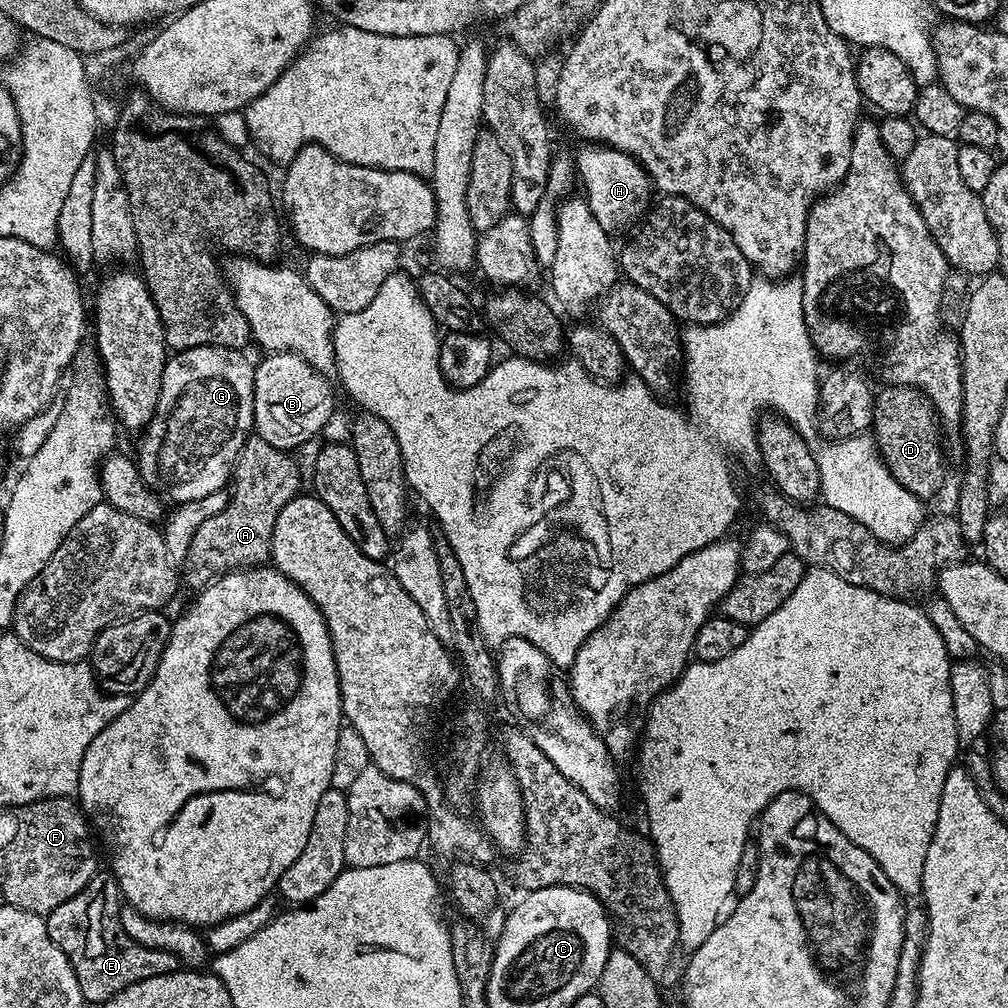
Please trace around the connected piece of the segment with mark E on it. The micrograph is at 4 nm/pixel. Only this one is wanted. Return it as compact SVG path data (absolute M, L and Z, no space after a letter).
M100 870L82 890L78 890L78 894L74 894L74 898L66 898L62 906L46 917L50 938L69 959L81 994L89 1005L103 1005L104 1001L134 982L142 982L158 974L178 972L182 968L177 956L160 946L151 948L148 944L139 944L124 929L120 921L120 904L122 897L115 876L111 871Z

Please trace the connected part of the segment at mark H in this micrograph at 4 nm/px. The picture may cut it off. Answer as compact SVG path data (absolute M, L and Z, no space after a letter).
M588 142L576 154L576 174L584 186L585 200L598 224L609 234L635 225L646 214L652 202L651 176L632 156L608 145Z

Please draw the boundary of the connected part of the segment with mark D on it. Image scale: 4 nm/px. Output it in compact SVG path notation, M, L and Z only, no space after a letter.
M905 384L884 386L881 392L879 389L875 393L870 428L874 433L876 450L884 459L884 464L890 470L890 474L894 474L894 478L898 478L898 482L906 486L910 494L917 496L921 502L928 502L928 499L944 484L944 452L940 449L942 424L928 397L917 388L908 388Z

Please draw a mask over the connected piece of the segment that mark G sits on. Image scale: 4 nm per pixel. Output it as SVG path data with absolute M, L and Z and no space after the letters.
M202 346L186 348L167 357L157 409L140 436L140 456L135 457L135 462L144 483L169 501L172 499L176 504L185 504L188 500L206 498L206 494L221 491L229 483L236 458L254 428L256 370L253 361L248 361L244 355L243 351L235 348Z

